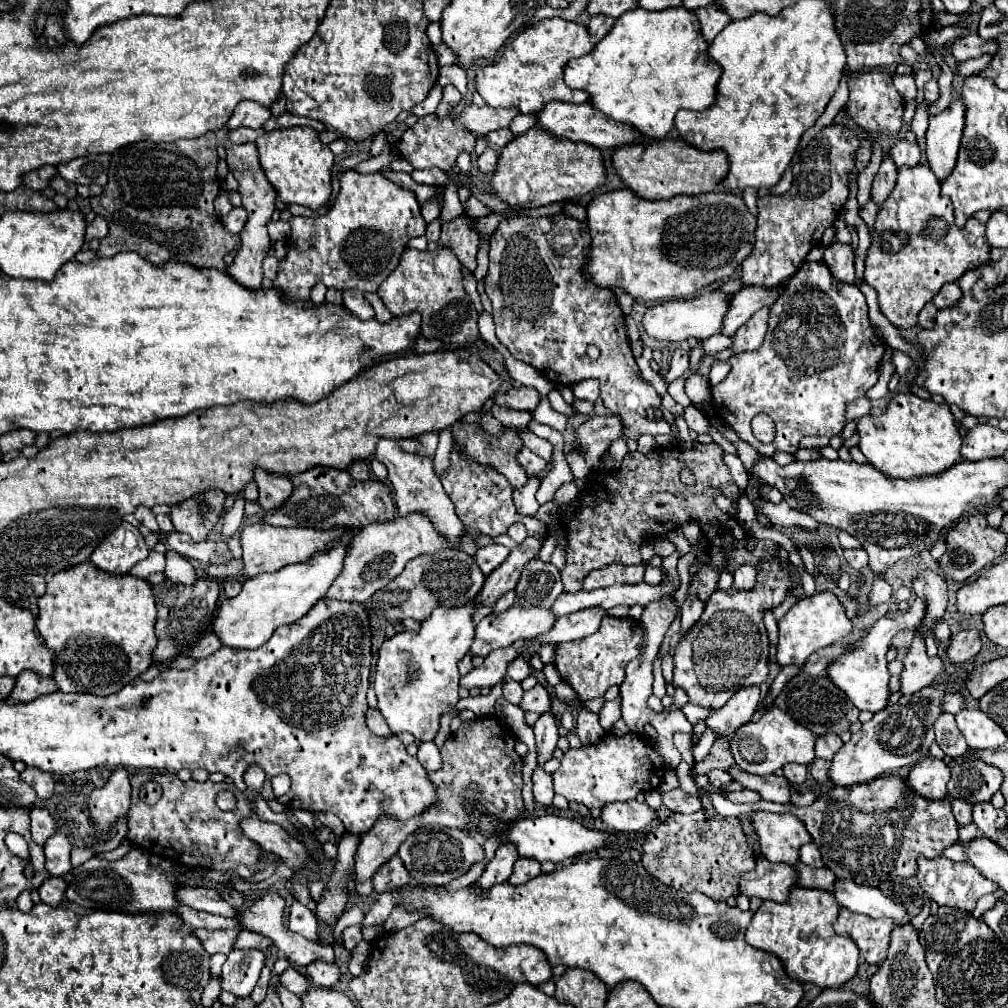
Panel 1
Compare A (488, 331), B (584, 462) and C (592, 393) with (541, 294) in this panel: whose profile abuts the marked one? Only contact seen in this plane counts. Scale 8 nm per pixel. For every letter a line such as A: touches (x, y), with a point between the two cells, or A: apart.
A: touches (495, 329)
B: touches (620, 421)
C: touches (587, 379)

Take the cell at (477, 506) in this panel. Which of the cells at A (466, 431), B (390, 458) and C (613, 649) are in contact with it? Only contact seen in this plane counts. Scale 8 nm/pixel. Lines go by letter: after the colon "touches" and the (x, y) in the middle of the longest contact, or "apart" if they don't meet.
A: touches (486, 463)
B: touches (454, 510)
C: apart

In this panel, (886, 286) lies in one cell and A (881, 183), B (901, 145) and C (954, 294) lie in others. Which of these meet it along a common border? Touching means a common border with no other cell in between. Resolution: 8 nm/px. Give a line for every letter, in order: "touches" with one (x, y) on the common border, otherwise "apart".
A: touches (892, 188)
B: touches (908, 165)
C: touches (941, 287)

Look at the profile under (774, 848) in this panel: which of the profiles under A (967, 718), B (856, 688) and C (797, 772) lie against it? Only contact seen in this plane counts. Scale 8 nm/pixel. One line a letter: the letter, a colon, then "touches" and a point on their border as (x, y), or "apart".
A: apart
B: apart
C: apart

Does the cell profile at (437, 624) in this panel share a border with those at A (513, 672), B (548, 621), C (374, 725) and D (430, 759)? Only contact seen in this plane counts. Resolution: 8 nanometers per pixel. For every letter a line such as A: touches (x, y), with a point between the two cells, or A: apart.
A: apart
B: touches (471, 638)
C: touches (386, 722)
D: touches (424, 741)

